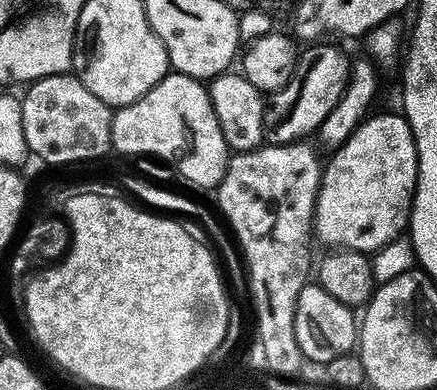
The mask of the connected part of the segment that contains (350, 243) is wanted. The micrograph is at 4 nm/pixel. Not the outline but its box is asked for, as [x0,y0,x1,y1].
[315,113,417,255]

